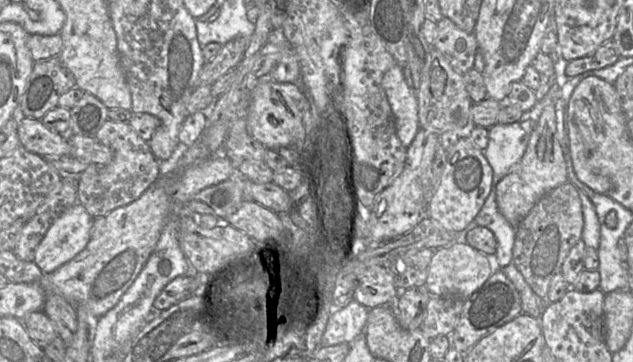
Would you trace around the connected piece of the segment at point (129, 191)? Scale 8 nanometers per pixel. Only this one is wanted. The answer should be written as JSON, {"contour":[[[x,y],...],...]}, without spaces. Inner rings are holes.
{"contour":[[[108,119],[95,138],[113,151],[113,159],[105,166],[88,165],[77,181],[77,203],[83,205],[94,218],[135,201],[162,175],[162,163],[128,123]]]}

